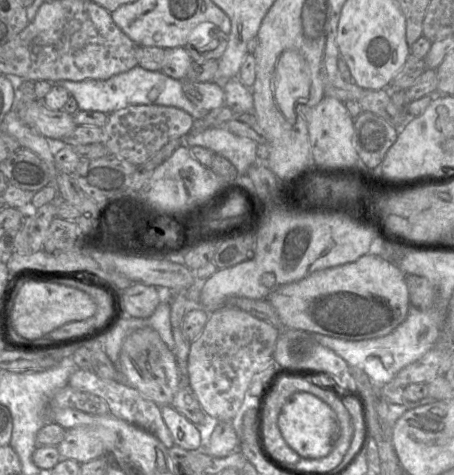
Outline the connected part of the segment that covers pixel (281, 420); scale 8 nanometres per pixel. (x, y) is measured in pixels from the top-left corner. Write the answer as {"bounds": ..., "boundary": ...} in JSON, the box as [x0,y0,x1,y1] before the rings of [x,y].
{"bounds":[278,392,340,459],"boundary":[[[296,392],[286,400],[278,417],[278,427],[288,446],[306,459],[327,456],[340,436],[336,413],[328,404],[308,392]]]}

